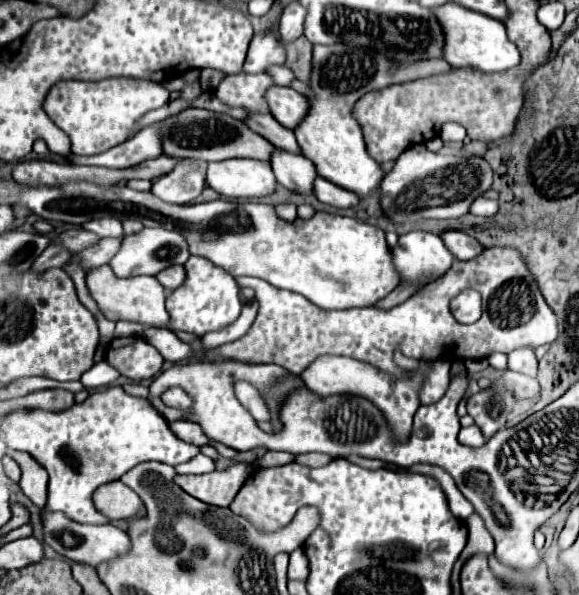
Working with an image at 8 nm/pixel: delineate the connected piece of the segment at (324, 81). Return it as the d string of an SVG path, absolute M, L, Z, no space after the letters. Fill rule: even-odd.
M345 44L313 46L311 108L309 116L305 116L301 126L297 126L295 130L303 156L307 156L315 164L319 176L341 188L349 188L357 196L369 196L373 192L379 192L385 172L381 164L367 154L361 126L353 118L355 102L369 90L379 90L391 84L401 84L445 72L451 72L451 66L445 60L421 60L409 66L401 66L389 62L383 56L369 56L369 52L365 52L363 48L353 48Z

